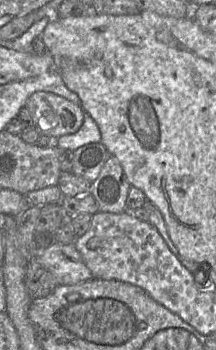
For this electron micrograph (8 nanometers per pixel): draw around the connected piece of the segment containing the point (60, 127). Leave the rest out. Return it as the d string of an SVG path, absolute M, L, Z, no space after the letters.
M38 91L26 101L25 107L32 118L33 127L41 135L59 138L76 133L84 119L81 105L59 95Z

